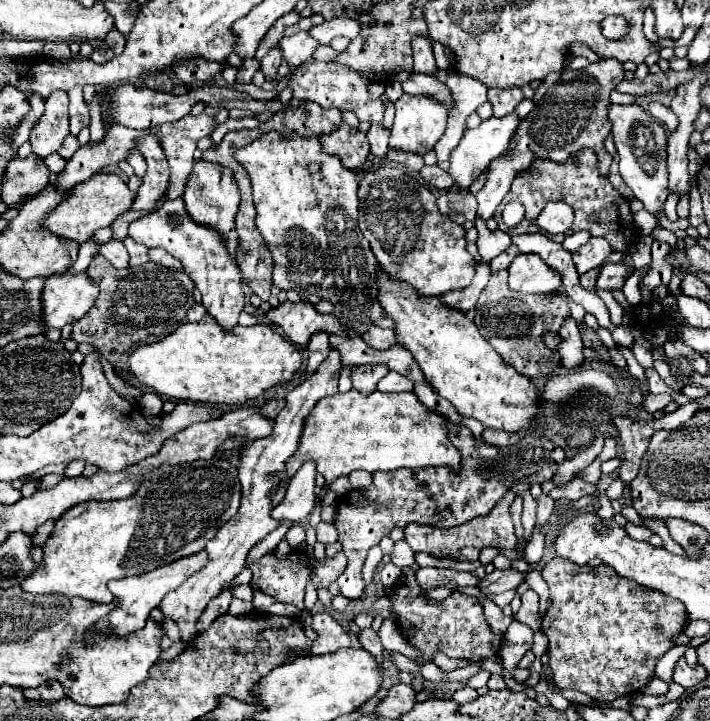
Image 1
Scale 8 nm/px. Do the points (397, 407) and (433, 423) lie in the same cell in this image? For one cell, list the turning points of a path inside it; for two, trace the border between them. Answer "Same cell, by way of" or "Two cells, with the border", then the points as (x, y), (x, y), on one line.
Same cell, by way of (416, 416)

